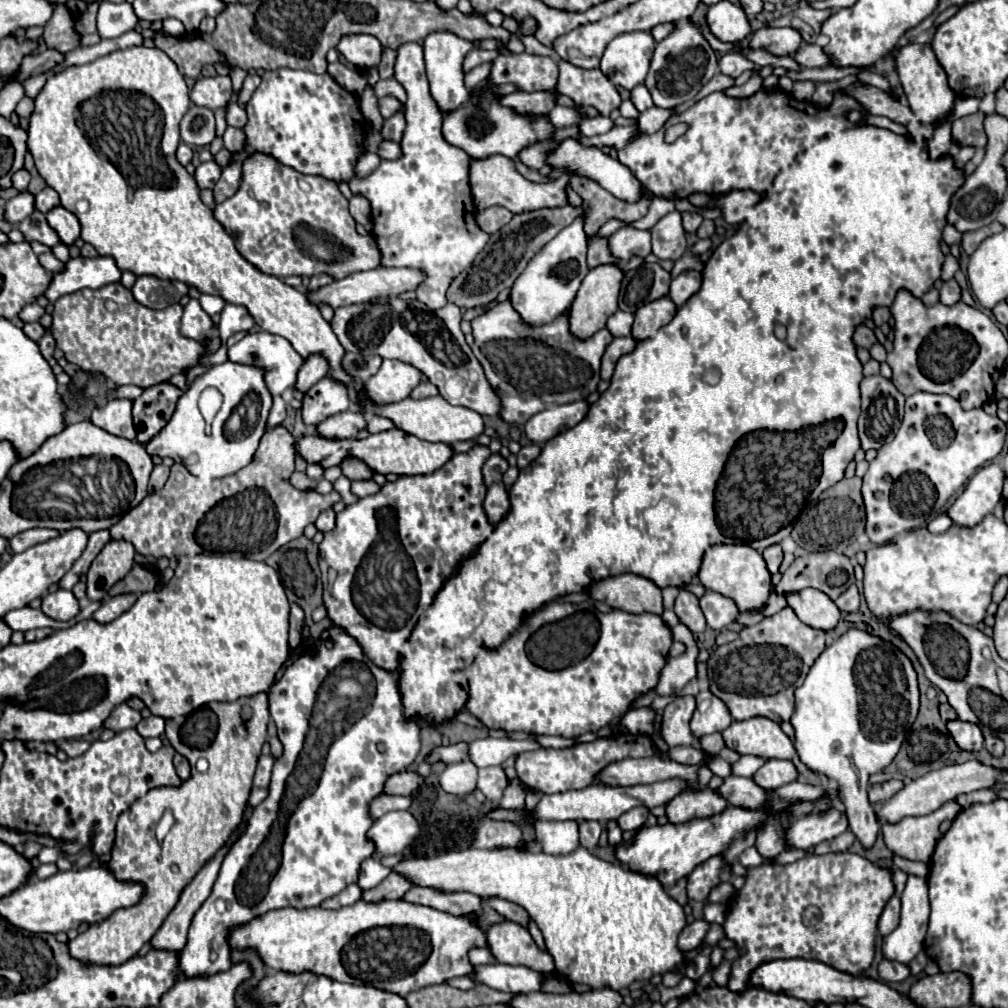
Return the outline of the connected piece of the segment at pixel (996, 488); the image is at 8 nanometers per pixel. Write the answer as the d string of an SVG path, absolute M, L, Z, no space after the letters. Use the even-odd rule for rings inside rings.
M988 464L980 468L970 482L966 484L964 492L956 498L956 502L948 508L948 518L956 526L976 526L984 516L992 514L996 502L1002 496L1004 472L998 464Z

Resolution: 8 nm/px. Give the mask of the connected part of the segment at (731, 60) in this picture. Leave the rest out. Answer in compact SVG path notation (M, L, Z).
M726 52L720 60L718 60L720 72L732 78L738 78L744 70L752 70L758 72L758 66L754 62L750 62L748 58L744 58L740 52Z

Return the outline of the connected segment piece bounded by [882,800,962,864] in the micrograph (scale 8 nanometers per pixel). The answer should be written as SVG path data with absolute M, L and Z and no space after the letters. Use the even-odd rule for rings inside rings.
M952 800L944 804L944 808L938 808L928 816L904 818L898 824L882 824L884 842L896 856L928 864L930 856L934 854L936 842L942 836L940 822L946 818L954 818L960 810L962 808Z

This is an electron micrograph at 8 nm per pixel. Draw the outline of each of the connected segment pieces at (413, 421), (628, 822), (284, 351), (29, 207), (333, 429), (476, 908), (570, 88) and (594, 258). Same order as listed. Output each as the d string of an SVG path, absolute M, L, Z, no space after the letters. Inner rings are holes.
M432 396L432 398L424 398L424 400L406 398L404 402L386 404L386 406L376 406L370 400L362 400L362 408L372 414L390 418L396 424L396 428L400 428L412 436L418 436L422 440L428 440L428 442L452 444L458 440L474 440L484 432L484 420L478 412L464 408L464 406L452 406L442 396Z
M636 806L632 810L628 810L626 814L622 814L616 824L620 826L620 830L636 830L640 826L646 824L646 816L648 816L648 808L644 806Z
M250 332L250 334L246 334L240 342L236 342L234 346L228 348L228 358L232 362L240 362L240 364L262 366L266 370L266 384L268 384L268 388L274 396L282 394L286 388L292 388L296 384L298 370L304 364L304 358L292 348L292 344L286 338L274 336L270 332Z
M28 190L20 192L18 196L6 202L6 220L10 224L20 224L32 212L34 212L34 194L30 194Z
M348 410L348 412L340 412L336 416L330 416L328 420L320 422L316 426L316 432L324 438L356 438L356 432L366 428L366 420L364 414Z
M410 888L402 900L408 900L412 904L420 904L420 906L430 906L436 908L440 912L452 912L454 916L476 916L476 920L480 920L480 924L484 926L492 926L498 922L504 922L504 918L498 912L492 912L492 908L484 908L482 900L474 894L468 892L438 892L432 888Z
M564 60L558 62L560 78L556 90L570 96L576 104L594 106L602 116L608 116L614 108L620 106L620 94L616 86L596 68L584 70L576 68Z
M592 238L590 240L590 250L588 250L588 266L596 268L600 264L608 264L608 262L618 262L610 250L608 250L608 240L606 238Z

